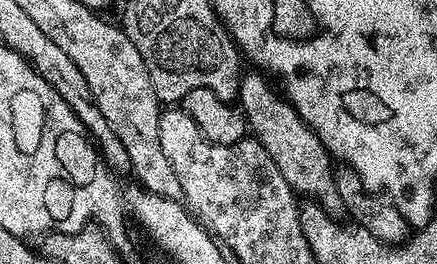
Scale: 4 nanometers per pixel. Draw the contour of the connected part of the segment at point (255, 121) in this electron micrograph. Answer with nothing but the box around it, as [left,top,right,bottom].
[237,71,343,213]

